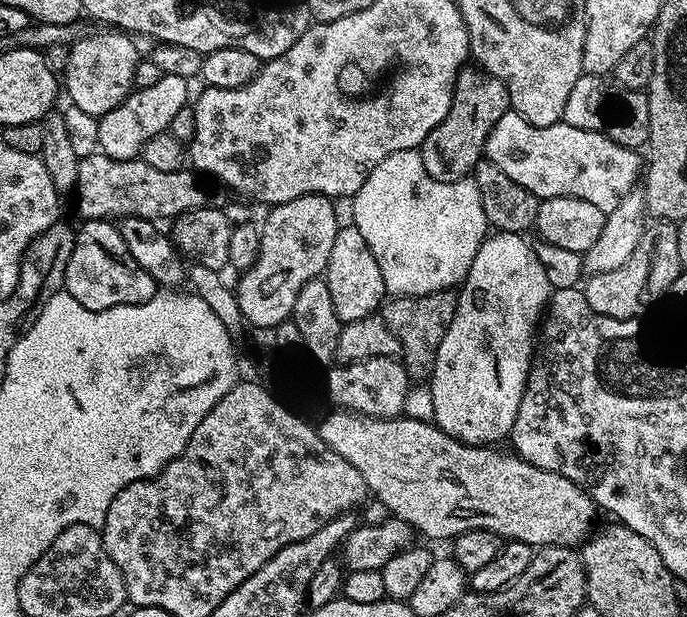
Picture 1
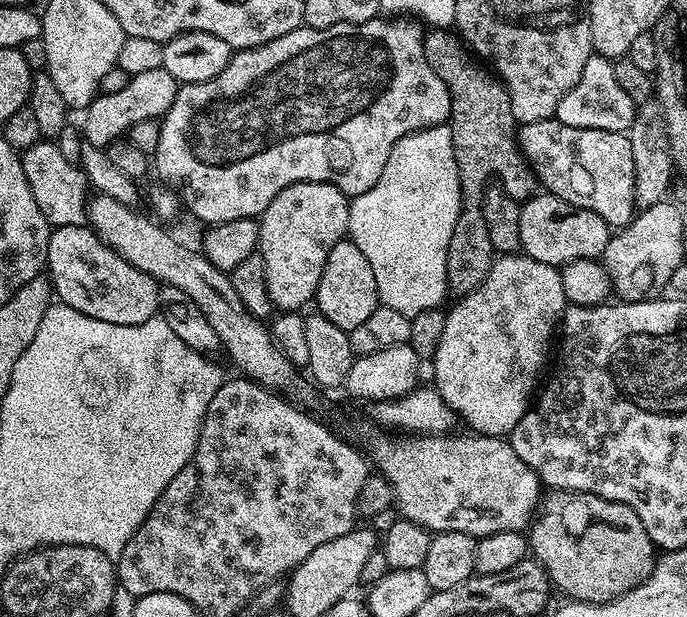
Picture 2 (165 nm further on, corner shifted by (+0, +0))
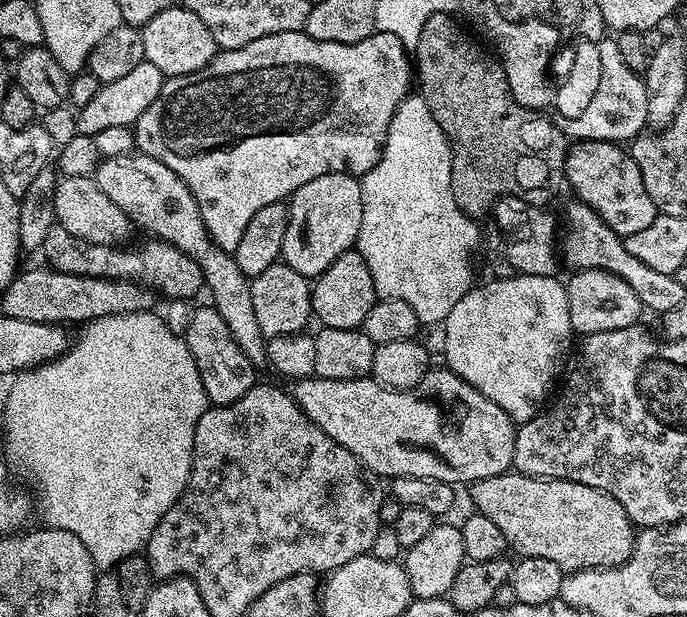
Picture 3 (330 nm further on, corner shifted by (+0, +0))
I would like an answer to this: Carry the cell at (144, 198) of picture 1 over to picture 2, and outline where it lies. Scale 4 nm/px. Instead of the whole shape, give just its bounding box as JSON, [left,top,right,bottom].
[20,138,90,228]

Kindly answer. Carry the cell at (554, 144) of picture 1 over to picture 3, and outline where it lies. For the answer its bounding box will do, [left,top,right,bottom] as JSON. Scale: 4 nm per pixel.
[564,140,658,236]

